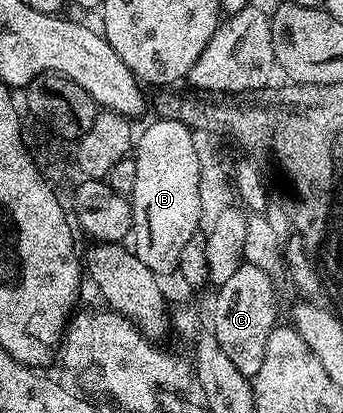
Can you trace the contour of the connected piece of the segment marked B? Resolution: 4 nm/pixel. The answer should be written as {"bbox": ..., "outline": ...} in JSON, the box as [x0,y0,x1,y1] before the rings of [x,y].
{"bbox":[128,117,201,276],"outline":[[[177,117],[162,118],[159,122],[154,122],[146,131],[139,133],[136,138],[136,153],[133,155],[136,160],[136,188],[128,196],[130,207],[132,208],[132,216],[134,217],[134,229],[132,231],[132,249],[134,255],[142,261],[148,269],[156,275],[165,276],[165,274],[174,274],[180,264],[180,252],[188,245],[188,240],[192,240],[194,234],[199,233],[199,224],[201,220],[200,210],[200,172],[201,160],[198,156],[198,146],[196,145],[195,131],[179,122]]]}

